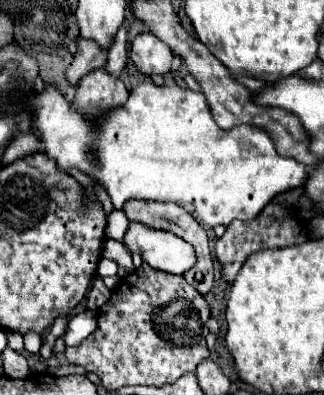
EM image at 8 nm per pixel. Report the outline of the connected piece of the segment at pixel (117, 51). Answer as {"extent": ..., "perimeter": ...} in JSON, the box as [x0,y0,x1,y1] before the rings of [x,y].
{"extent":[106,25,128,77],"perimeter":[[[122,25],[116,33],[116,39],[108,51],[108,63],[106,63],[106,69],[108,73],[116,73],[116,77],[120,75],[120,71],[124,69],[128,61],[128,55],[126,55],[126,27]]]}

